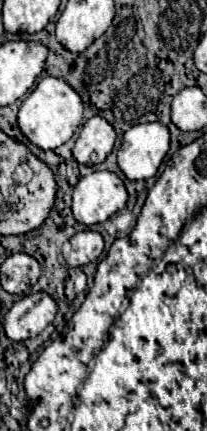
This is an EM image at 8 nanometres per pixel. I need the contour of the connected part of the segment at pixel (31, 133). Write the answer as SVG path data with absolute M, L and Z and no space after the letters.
M45 76L21 104L17 122L29 142L37 144L43 150L55 150L57 146L65 144L75 134L77 126L83 122L83 100L65 80Z

